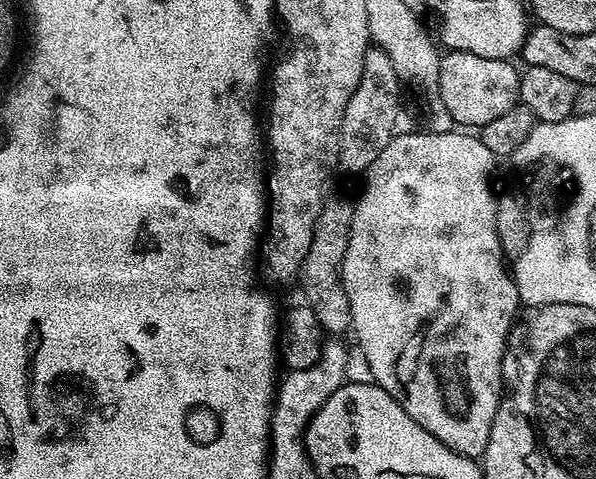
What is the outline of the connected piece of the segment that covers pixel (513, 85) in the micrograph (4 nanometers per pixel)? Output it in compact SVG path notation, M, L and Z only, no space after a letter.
M447 51L440 62L438 95L455 125L466 130L481 130L488 122L508 114L519 103L519 69L513 68L510 60L480 58L480 54Z

